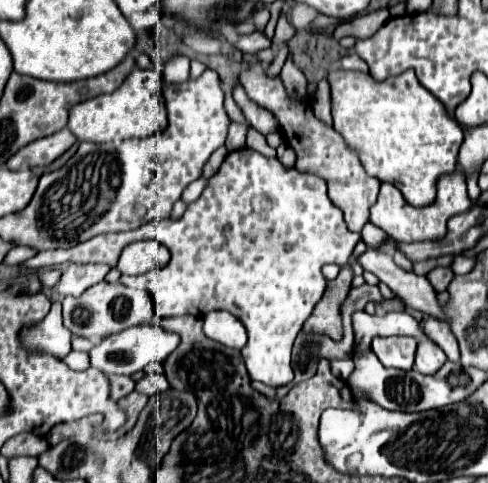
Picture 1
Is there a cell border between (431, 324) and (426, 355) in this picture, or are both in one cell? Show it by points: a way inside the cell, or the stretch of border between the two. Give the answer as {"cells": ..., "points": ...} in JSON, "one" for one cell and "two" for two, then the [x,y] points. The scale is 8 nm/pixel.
{"cells":"two","points":[[425,336],[428,336],[436,345],[438,345],[438,347],[440,347],[440,349],[442,349],[442,351],[444,351],[447,360]]}

